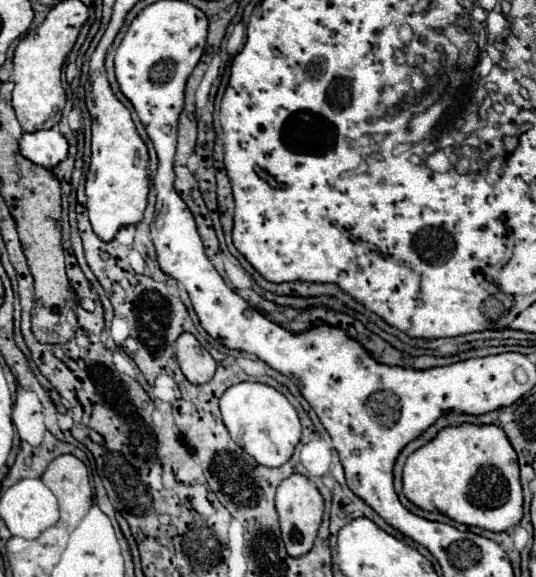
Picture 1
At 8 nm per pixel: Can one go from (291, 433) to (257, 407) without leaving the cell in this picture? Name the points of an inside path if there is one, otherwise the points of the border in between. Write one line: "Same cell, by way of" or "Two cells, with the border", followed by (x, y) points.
Same cell, by way of (277, 417)

